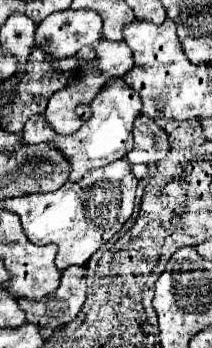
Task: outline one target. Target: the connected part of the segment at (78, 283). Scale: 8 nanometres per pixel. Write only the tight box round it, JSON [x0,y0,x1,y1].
[19,266,87,328]

